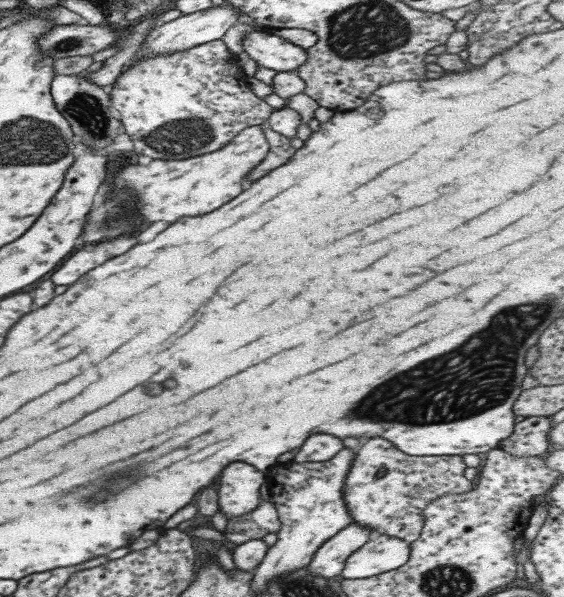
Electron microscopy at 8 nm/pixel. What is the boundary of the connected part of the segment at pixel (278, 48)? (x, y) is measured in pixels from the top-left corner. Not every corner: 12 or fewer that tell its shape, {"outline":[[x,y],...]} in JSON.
{"outline":[[270,30],[245,33],[241,47],[258,67],[293,72],[305,49]]}

